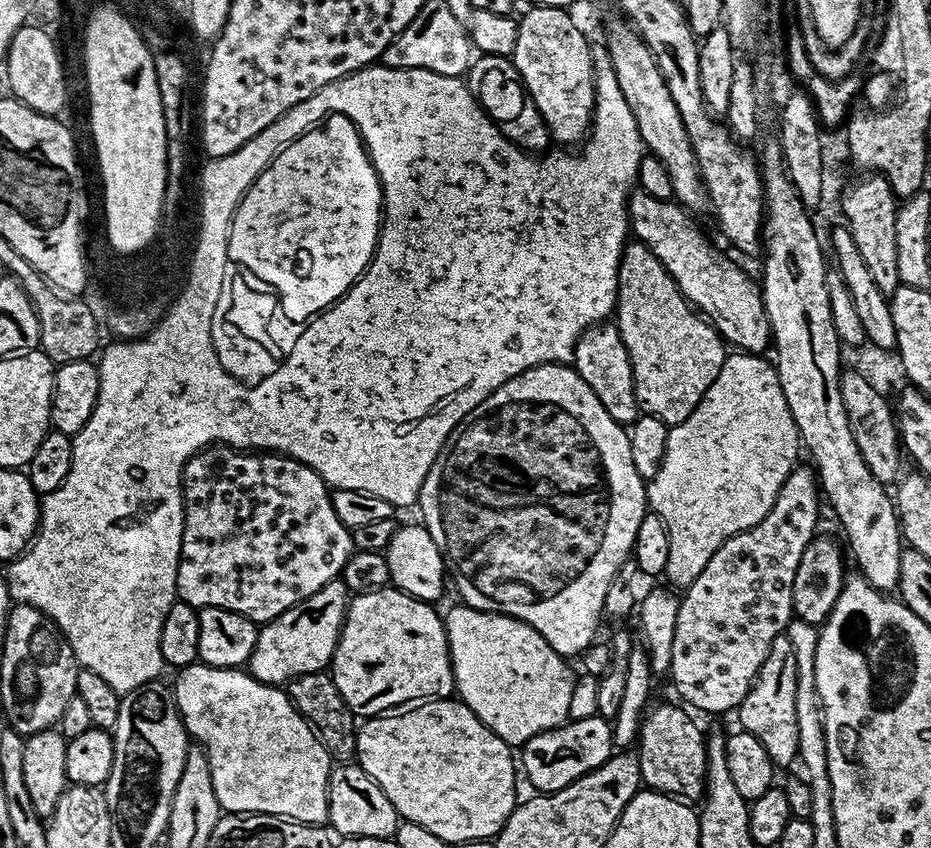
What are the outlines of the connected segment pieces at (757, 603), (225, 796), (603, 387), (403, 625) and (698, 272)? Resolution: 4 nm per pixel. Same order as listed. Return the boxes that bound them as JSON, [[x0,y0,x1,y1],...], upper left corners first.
[[676,467,822,712],[174,662,334,825],[572,322,641,426],[330,586,456,718],[628,190,772,354]]

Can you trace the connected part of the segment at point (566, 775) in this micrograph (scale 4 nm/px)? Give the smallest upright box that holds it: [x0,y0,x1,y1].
[518,714,614,793]

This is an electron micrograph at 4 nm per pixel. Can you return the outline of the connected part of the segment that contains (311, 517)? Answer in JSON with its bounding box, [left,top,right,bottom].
[176,446,353,622]

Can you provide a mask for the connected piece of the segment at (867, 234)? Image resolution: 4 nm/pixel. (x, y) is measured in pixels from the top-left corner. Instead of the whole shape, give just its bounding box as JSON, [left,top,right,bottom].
[843,174,899,297]

